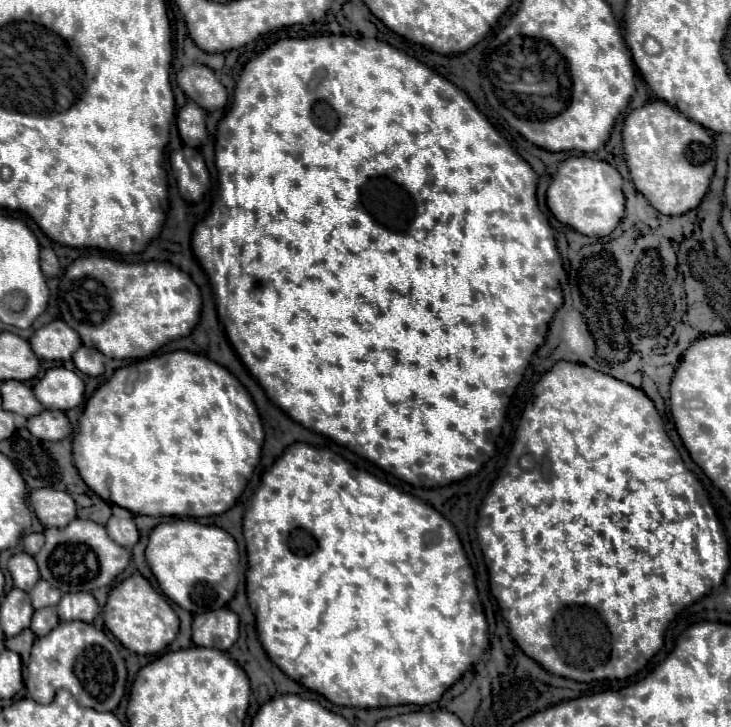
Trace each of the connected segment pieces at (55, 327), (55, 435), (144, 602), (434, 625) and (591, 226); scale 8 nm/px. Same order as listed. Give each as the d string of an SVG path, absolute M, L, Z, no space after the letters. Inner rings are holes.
M55 319L49 325L37 329L29 343L33 353L47 361L71 361L71 355L81 347L77 333L61 319Z
M41 411L27 421L27 429L41 441L61 441L71 433L69 421L63 411Z
M141 573L127 577L111 589L103 609L103 619L105 627L121 641L121 645L137 655L155 655L163 651L179 631L179 617Z
M295 443L273 463L271 469L263 473L261 487L253 495L251 507L245 511L243 517L243 537L247 543L247 599L257 619L257 633L263 643L263 649L285 675L305 685L307 689L321 693L335 705L359 709L393 707L409 703L429 705L437 701L453 683L457 683L461 675L473 663L477 663L483 651L489 647L488 624L485 621L483 605L477 595L475 575L465 557L455 527L421 499L397 491L385 481L379 481L369 471L353 467L341 455L329 449L315 449L305 443Z
M569 157L563 161L547 189L547 207L557 221L587 237L609 235L625 213L623 177L615 167L601 159Z

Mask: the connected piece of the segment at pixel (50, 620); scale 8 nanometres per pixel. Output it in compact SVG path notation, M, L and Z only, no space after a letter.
M41 609L41 611L35 611L33 615L33 621L31 621L31 631L37 635L37 637L45 637L51 629L55 629L59 623L57 615L53 613L53 609Z

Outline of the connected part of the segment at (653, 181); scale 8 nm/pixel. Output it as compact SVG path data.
M649 101L627 115L623 125L623 149L637 191L641 191L659 213L683 215L701 203L715 171L715 143L701 125L665 101Z

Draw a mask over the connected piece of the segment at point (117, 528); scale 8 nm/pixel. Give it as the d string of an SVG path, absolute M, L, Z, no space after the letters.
M111 517L105 525L109 537L117 541L123 547L133 547L139 541L139 531L133 523L133 519L121 519L121 517Z

